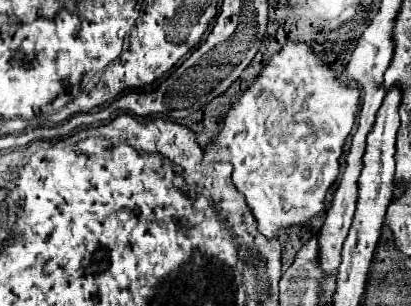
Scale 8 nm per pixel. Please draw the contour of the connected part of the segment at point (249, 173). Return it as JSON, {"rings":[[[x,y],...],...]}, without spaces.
{"rings":[[[285,43],[283,49],[265,65],[265,69],[261,71],[261,75],[257,77],[257,81],[243,93],[243,97],[231,107],[227,119],[225,119],[225,125],[223,129],[219,131],[219,135],[215,137],[215,141],[211,145],[205,147],[205,159],[207,161],[231,161],[233,163],[233,185],[237,187],[239,193],[245,195],[245,201],[249,205],[249,209],[253,211],[255,219],[257,219],[257,225],[259,225],[259,231],[263,231],[263,235],[267,237],[273,237],[277,235],[277,231],[285,225],[295,225],[295,223],[305,223],[309,221],[313,215],[321,213],[323,207],[325,207],[325,193],[327,189],[331,187],[331,183],[337,179],[339,175],[339,159],[341,159],[341,153],[343,153],[343,145],[345,145],[345,139],[347,135],[351,133],[353,129],[353,123],[355,123],[355,111],[357,111],[357,105],[359,105],[359,89],[357,87],[347,87],[345,83],[341,83],[333,71],[329,71],[319,57],[313,55],[311,47],[305,45],[305,43]]]}

